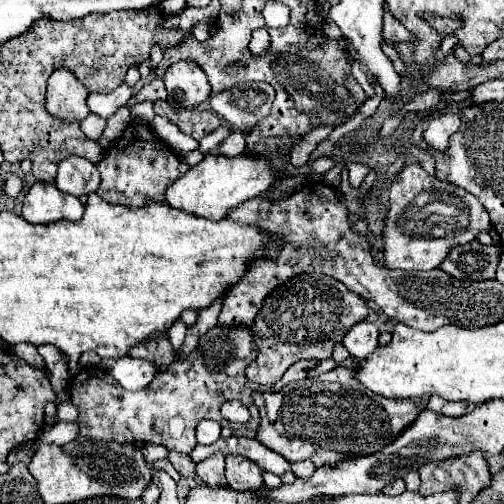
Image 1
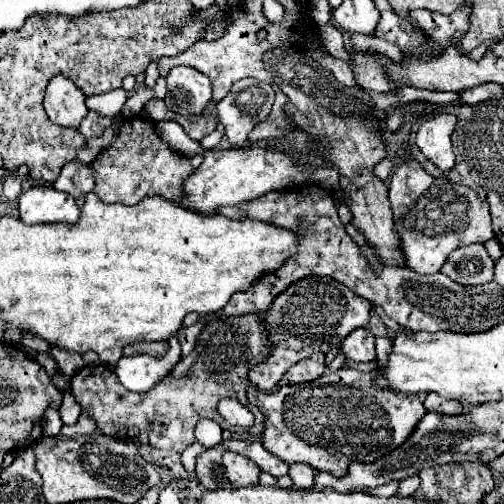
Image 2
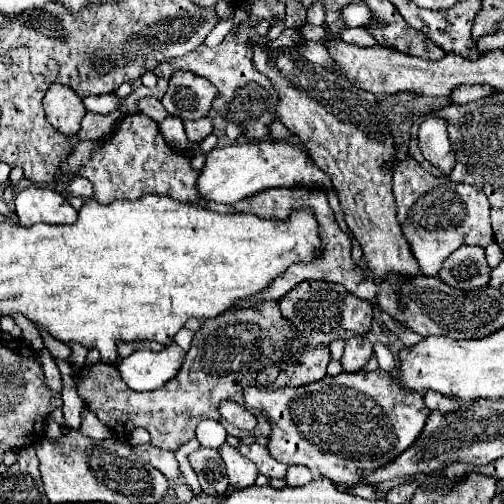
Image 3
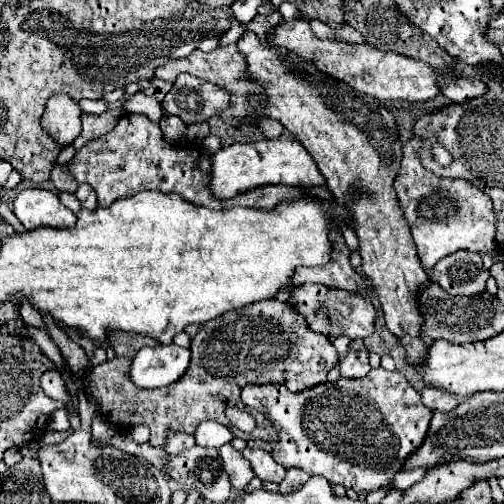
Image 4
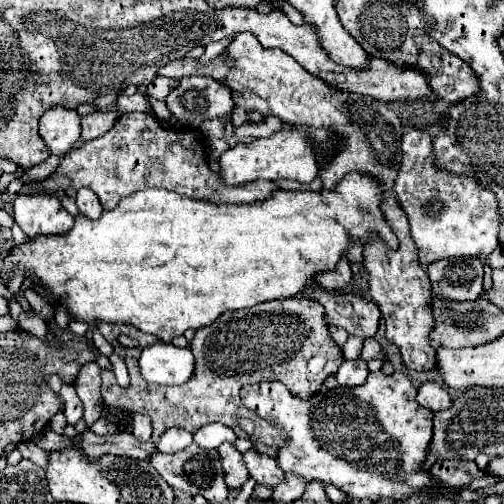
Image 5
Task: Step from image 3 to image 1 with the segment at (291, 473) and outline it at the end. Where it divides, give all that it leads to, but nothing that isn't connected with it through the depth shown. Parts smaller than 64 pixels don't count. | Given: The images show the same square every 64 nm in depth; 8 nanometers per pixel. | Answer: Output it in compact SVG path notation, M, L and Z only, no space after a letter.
M304 460L304 462L294 462L294 464L292 464L292 472L294 472L298 478L310 478L314 470L316 470L316 466L314 466L312 460Z

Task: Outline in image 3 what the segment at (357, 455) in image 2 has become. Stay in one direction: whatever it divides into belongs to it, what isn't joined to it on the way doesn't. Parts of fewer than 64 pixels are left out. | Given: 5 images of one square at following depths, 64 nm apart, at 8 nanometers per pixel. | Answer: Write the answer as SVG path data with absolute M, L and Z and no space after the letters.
M384 370L340 372L338 376L326 376L318 382L298 386L298 388L266 390L266 388L248 386L244 390L244 402L248 408L260 410L272 426L268 446L266 446L272 458L288 466L292 464L308 466L320 476L330 478L334 484L342 484L342 486L362 484L360 472L364 468L368 470L380 468L390 460L394 460L400 452L404 452L404 448L408 448L416 440L416 436L424 428L426 418L430 414L430 410L424 406L422 396L418 392L408 392L400 388L400 382Z

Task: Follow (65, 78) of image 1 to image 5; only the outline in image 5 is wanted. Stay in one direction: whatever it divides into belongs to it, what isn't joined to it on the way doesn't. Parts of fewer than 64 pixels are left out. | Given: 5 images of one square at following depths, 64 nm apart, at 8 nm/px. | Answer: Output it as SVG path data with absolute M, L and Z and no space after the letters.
M52 106L40 118L40 136L54 156L64 156L80 138L80 116L74 108Z

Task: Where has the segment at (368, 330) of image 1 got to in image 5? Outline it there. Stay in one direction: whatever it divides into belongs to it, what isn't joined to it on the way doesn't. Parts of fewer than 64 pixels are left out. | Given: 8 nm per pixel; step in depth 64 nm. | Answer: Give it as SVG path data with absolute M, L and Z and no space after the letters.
M356 358L356 360L344 360L336 378L338 378L338 384L356 386L356 384L364 384L368 374L370 374L370 370L368 370L366 360Z

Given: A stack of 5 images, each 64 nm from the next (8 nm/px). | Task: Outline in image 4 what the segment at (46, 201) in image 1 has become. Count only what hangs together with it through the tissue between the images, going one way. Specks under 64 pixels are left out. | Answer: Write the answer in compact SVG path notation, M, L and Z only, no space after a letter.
M42 188L22 190L14 200L14 214L26 230L38 226L68 228L76 224L76 214L66 208L54 192Z

